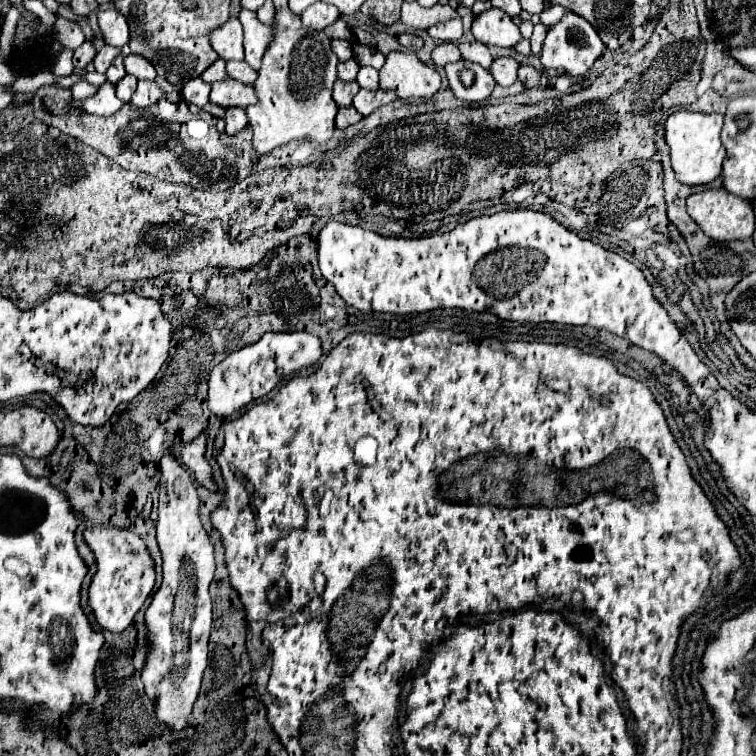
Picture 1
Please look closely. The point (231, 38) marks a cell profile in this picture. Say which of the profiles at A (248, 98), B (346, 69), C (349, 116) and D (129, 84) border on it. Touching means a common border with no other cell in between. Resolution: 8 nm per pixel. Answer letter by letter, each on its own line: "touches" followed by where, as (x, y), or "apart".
A: apart
B: apart
C: apart
D: apart

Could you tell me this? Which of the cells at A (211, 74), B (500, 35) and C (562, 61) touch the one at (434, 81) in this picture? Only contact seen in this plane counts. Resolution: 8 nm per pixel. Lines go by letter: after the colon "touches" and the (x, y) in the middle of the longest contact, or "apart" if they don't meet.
A: apart
B: apart
C: apart

